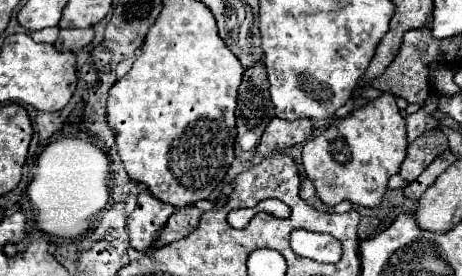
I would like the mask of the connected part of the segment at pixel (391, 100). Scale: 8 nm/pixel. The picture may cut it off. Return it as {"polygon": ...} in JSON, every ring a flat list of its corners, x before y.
{"polygon":[[385,92,365,108,351,112,333,124,325,134,305,142,303,168,315,186,317,198,325,206,337,206,343,200,365,208,375,208,383,202,387,182,399,172,407,156,405,118,399,114,395,96]]}

